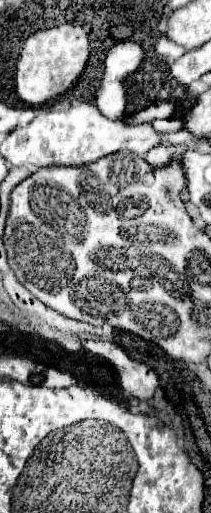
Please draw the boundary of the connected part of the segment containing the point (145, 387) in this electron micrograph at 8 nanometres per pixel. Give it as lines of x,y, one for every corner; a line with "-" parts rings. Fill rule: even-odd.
86,340
84,346
96,354
108,360
108,364
114,367
117,375
117,380
122,390
126,393
127,397
138,398
138,400
152,400
156,390
158,390
158,376
156,372
126,356
124,350
116,348
116,344
110,342
96,342
96,340

